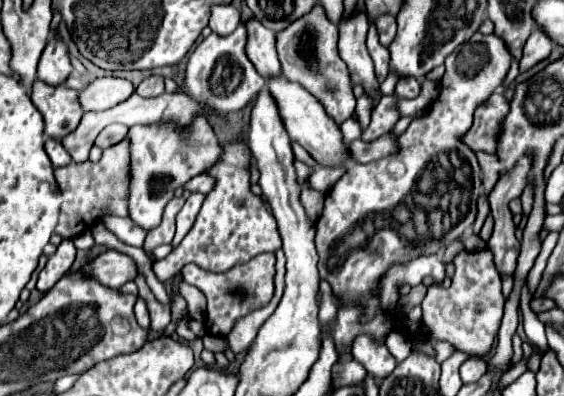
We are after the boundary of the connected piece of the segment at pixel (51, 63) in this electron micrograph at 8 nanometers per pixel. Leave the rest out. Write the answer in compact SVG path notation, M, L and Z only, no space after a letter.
M52 33L38 63L38 79L48 85L62 85L72 73L68 47L58 33Z

